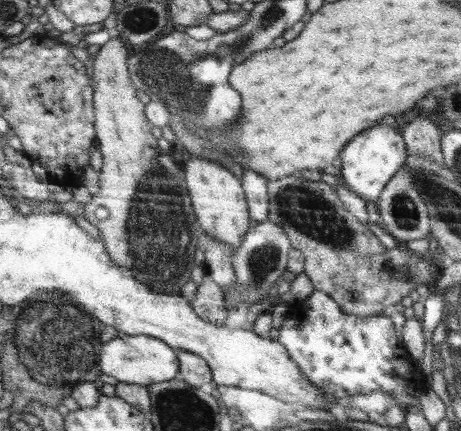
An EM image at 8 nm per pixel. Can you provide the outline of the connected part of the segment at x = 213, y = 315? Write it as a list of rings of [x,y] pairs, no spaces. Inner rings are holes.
[[[207,277],[204,278],[203,282],[198,285],[192,300],[196,313],[206,322],[217,325],[225,324],[228,310],[224,304],[224,293],[220,285]]]

